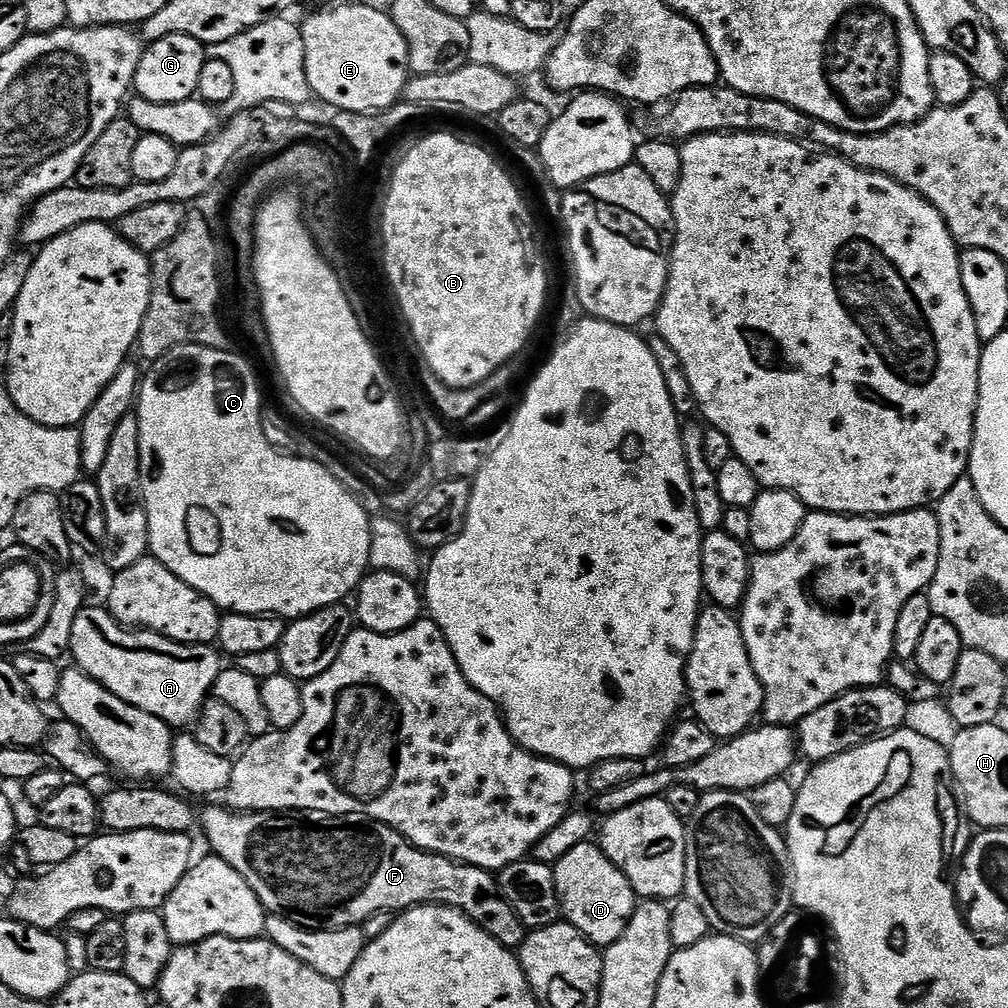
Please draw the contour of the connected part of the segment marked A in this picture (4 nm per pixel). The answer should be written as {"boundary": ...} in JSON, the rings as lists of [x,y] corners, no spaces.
{"boundary":[[[107,607],[81,609],[74,619],[70,656],[76,659],[73,660],[75,667],[81,668],[86,675],[110,690],[110,694],[122,698],[122,702],[130,706],[138,706],[138,710],[146,710],[146,714],[154,714],[154,718],[162,718],[169,726],[191,725],[199,717],[222,670],[222,656],[215,647],[207,644],[179,644],[170,638],[159,636],[157,632],[129,631],[115,620]]]}

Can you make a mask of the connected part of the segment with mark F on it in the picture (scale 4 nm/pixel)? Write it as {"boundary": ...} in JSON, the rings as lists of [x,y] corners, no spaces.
{"boundary":[[[221,806],[201,811],[198,824],[201,829],[204,827],[204,836],[212,847],[209,849],[246,878],[250,890],[258,894],[269,913],[284,916],[303,928],[354,928],[383,912],[399,914],[419,904],[444,904],[465,912],[474,923],[491,932],[503,948],[516,950],[524,943],[524,924],[504,900],[493,873],[424,852],[380,820],[368,816],[331,816],[325,812],[235,812]]]}

